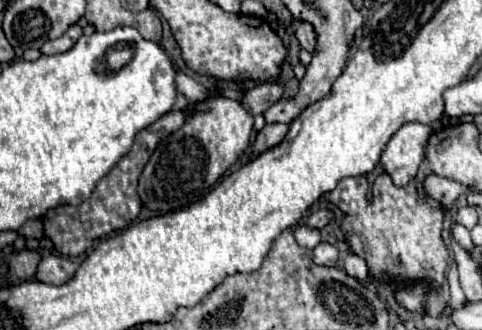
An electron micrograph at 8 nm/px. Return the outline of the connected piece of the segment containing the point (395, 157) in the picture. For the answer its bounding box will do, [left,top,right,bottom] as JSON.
[380,123,432,185]

